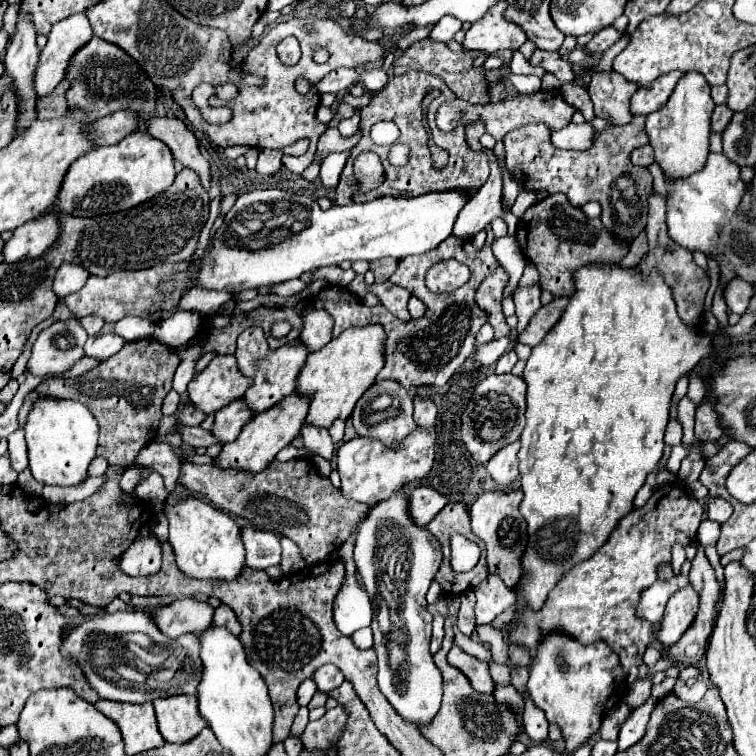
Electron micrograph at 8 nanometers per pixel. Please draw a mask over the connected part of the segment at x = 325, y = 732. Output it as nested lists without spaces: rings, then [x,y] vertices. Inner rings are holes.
[[[338,704],[335,709],[327,711],[321,719],[309,721],[305,733],[301,735],[303,748],[307,751],[327,750],[337,744],[347,719],[348,712],[343,705]]]

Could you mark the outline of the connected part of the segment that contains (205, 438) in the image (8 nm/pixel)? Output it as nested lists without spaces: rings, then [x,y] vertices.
[[[177,427],[177,431],[191,447],[211,447],[219,443],[211,431],[205,431],[201,427]]]

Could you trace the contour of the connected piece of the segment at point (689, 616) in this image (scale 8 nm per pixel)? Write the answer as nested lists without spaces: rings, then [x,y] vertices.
[[[683,587],[671,595],[665,607],[665,617],[657,627],[657,641],[661,645],[673,645],[687,631],[687,627],[695,619],[695,611],[699,609],[699,593],[691,587]]]

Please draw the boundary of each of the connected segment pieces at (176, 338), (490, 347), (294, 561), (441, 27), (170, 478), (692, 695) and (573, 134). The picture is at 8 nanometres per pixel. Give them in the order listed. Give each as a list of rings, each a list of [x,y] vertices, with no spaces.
[[[177,311],[157,325],[155,339],[171,349],[177,349],[179,345],[199,335],[201,317],[203,317],[201,311]]]
[[[505,335],[505,337],[501,337],[501,339],[493,339],[491,343],[487,343],[487,345],[481,345],[477,351],[475,351],[475,361],[479,363],[479,365],[491,365],[491,363],[495,363],[511,345],[515,343],[515,337],[511,337],[511,335]]]
[[[281,537],[279,543],[281,543],[281,571],[285,575],[301,571],[305,567],[305,559],[301,557],[299,547],[287,537]]]
[[[447,15],[447,17],[443,17],[443,19],[431,29],[431,33],[429,33],[427,39],[433,41],[433,43],[449,43],[459,29],[461,29],[461,21],[455,19],[455,17],[451,17],[451,15]]]
[[[149,443],[143,451],[139,451],[135,465],[143,465],[157,471],[165,479],[167,489],[173,491],[183,459],[173,451],[169,443]]]
[[[680,679],[677,680],[673,689],[673,693],[675,693],[675,695],[681,700],[689,704],[698,703],[708,689],[708,686],[704,683],[701,683],[700,680],[697,680],[689,689],[686,684],[680,684],[680,681]]]
[[[571,122],[571,125],[551,134],[553,145],[565,150],[587,150],[587,147],[591,147],[593,139],[595,139],[595,129],[589,123],[575,125]]]

